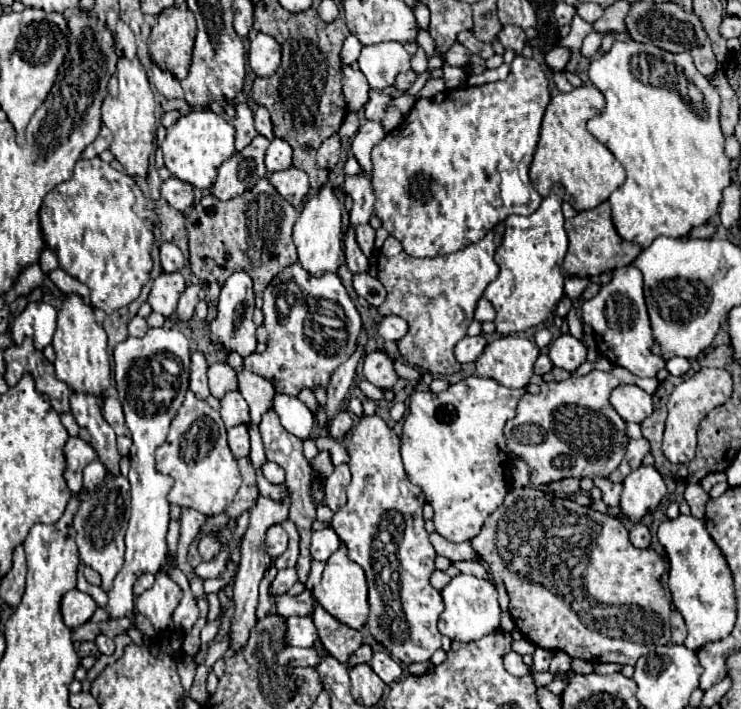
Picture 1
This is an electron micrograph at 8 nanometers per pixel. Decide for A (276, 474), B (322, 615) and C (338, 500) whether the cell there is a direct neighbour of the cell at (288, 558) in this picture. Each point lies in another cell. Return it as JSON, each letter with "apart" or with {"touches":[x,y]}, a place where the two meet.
{"A":"apart","B":"apart","C":"apart"}

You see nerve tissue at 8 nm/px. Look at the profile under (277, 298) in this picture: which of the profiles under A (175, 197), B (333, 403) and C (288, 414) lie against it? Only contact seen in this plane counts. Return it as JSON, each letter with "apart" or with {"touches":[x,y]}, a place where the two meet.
{"A":"apart","B":{"touches":[346,360]},"C":{"touches":[287,395]}}

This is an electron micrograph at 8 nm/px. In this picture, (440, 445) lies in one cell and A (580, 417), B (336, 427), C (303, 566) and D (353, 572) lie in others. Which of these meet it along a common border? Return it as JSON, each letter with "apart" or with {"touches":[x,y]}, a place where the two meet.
{"A":{"touches":[504,426]},"B":"apart","C":"apart","D":"apart"}

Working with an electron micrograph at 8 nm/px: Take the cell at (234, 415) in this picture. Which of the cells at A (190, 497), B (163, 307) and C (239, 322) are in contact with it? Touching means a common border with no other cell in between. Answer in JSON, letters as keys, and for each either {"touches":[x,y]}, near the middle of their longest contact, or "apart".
{"A":{"touches":[221,417]},"B":"apart","C":"apart"}

